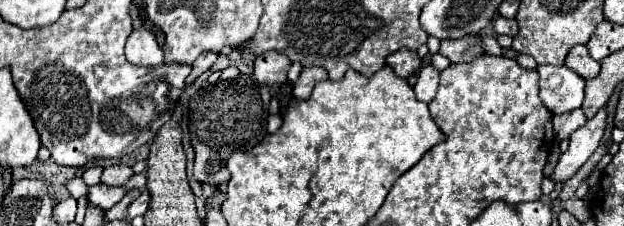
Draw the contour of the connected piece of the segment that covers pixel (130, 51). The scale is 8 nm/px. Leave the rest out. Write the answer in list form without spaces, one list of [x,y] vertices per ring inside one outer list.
[[[143,27],[133,31],[131,37],[127,39],[125,55],[127,55],[129,63],[139,65],[139,67],[161,67],[161,63],[165,63],[163,51],[157,45],[153,33]]]

